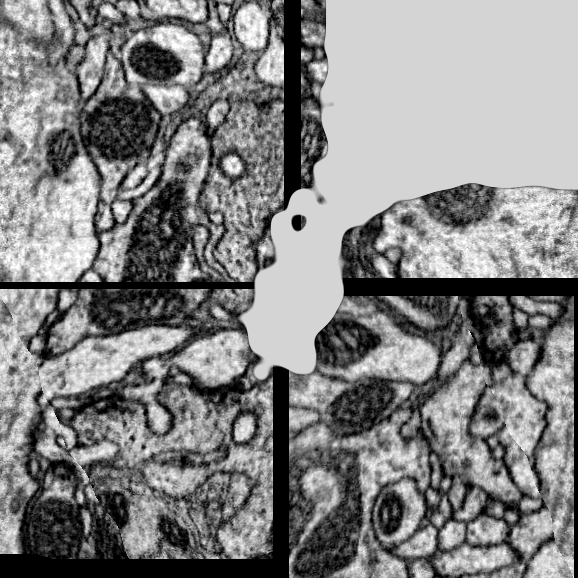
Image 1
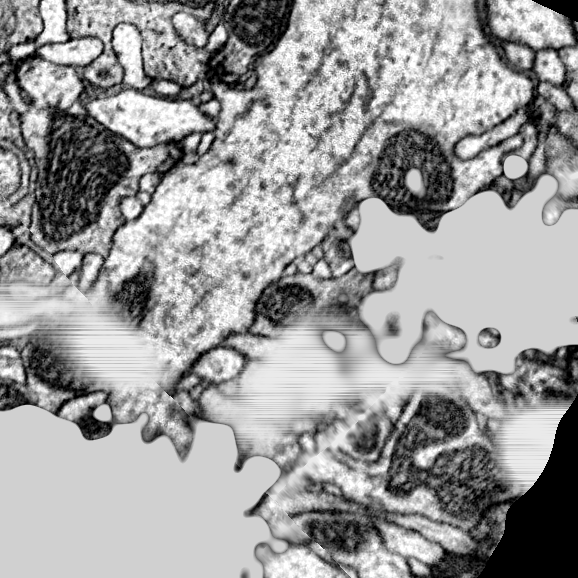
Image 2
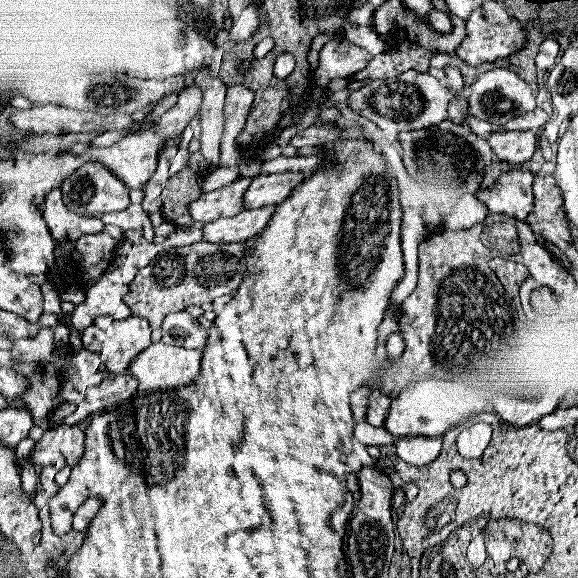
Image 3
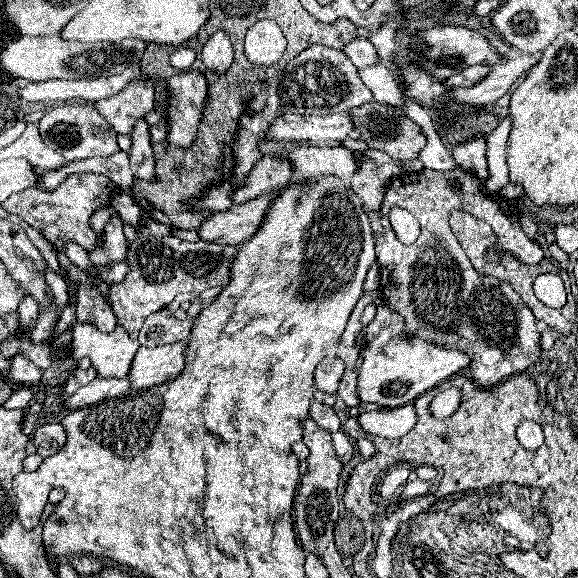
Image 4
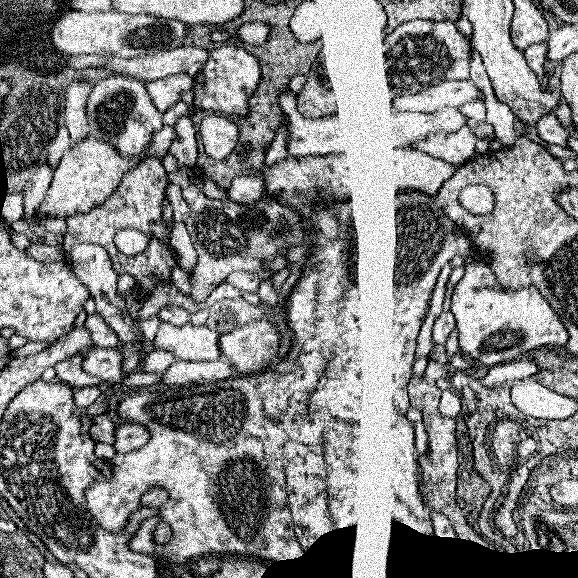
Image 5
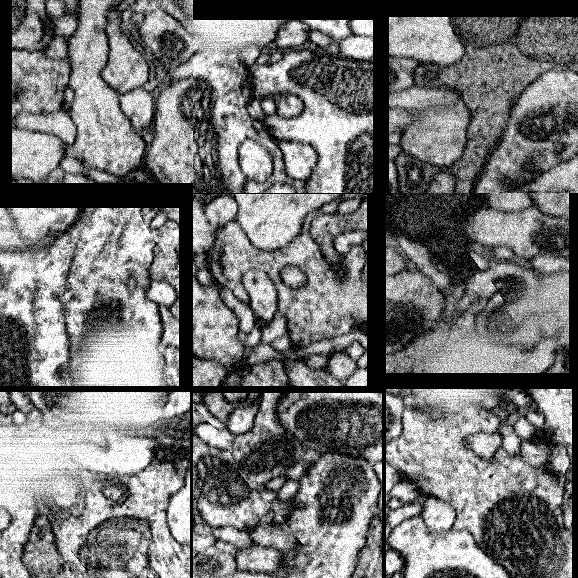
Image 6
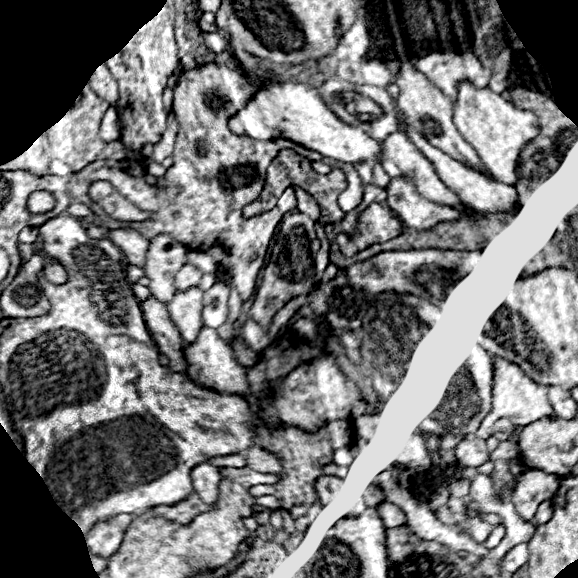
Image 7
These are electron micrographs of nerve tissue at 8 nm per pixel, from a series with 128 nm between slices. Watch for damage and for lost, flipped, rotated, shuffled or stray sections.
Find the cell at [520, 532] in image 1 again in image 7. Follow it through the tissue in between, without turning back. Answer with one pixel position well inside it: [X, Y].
[516, 397]

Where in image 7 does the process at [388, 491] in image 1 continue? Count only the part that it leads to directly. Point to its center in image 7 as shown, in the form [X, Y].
[368, 108]

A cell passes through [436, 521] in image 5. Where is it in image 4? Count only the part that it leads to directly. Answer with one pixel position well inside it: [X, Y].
[316, 570]

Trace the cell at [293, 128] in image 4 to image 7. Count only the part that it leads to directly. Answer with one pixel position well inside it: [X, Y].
[562, 404]

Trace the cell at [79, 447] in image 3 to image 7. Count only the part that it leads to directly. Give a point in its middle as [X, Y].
[54, 273]

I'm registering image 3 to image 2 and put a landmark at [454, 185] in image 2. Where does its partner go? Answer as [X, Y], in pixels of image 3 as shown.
[105, 447]

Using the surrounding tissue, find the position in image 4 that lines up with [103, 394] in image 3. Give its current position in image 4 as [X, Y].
[80, 401]

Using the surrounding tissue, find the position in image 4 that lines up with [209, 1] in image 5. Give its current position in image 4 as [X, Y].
[185, 19]

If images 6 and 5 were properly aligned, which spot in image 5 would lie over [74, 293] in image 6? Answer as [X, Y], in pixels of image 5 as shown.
[314, 416]

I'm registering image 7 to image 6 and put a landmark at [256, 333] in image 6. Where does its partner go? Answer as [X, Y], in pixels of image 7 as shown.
[164, 166]

